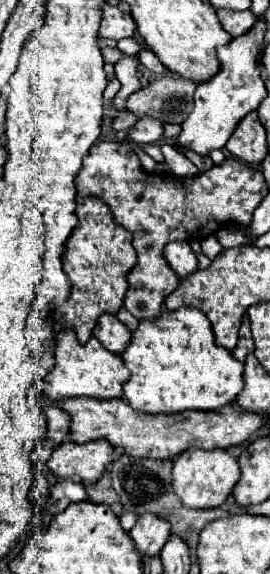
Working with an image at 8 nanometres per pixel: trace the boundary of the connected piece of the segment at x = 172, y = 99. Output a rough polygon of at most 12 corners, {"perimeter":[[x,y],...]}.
{"perimeter":[[158,78],[130,94],[126,110],[180,124],[196,82]]}

